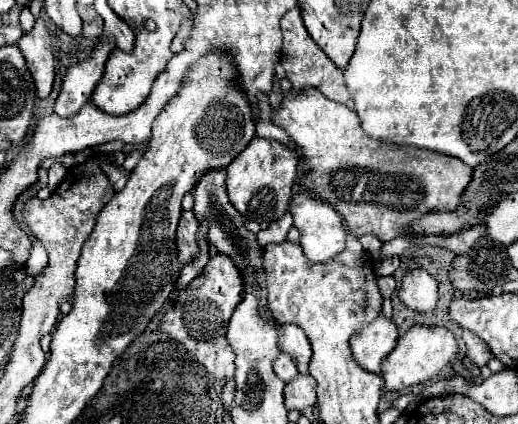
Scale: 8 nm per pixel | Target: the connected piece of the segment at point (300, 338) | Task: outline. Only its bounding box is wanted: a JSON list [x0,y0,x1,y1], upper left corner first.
[279,325,311,373]

